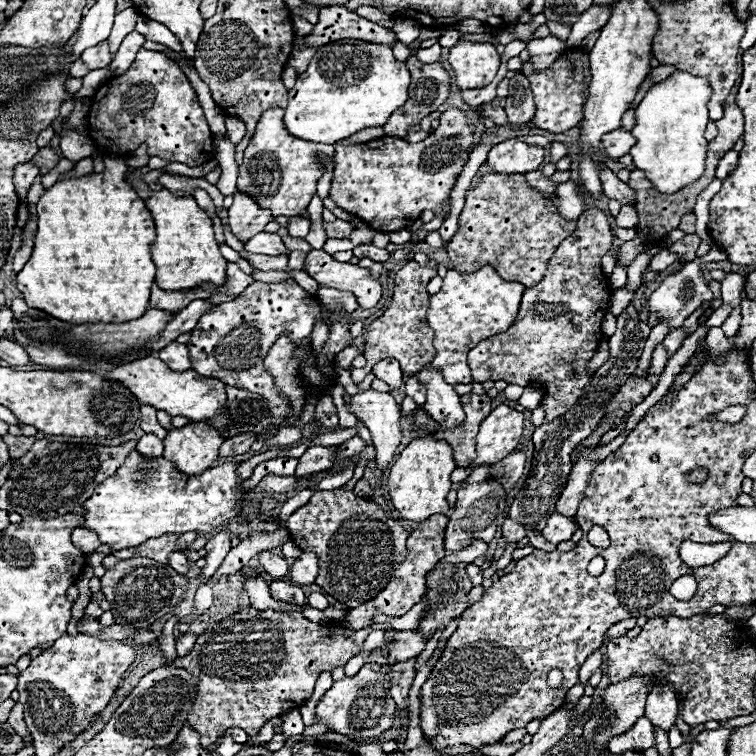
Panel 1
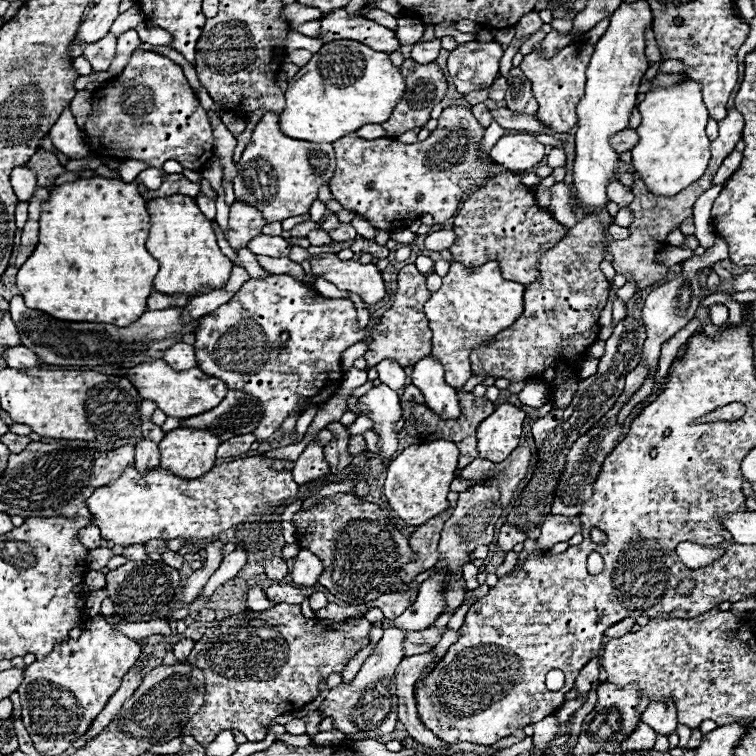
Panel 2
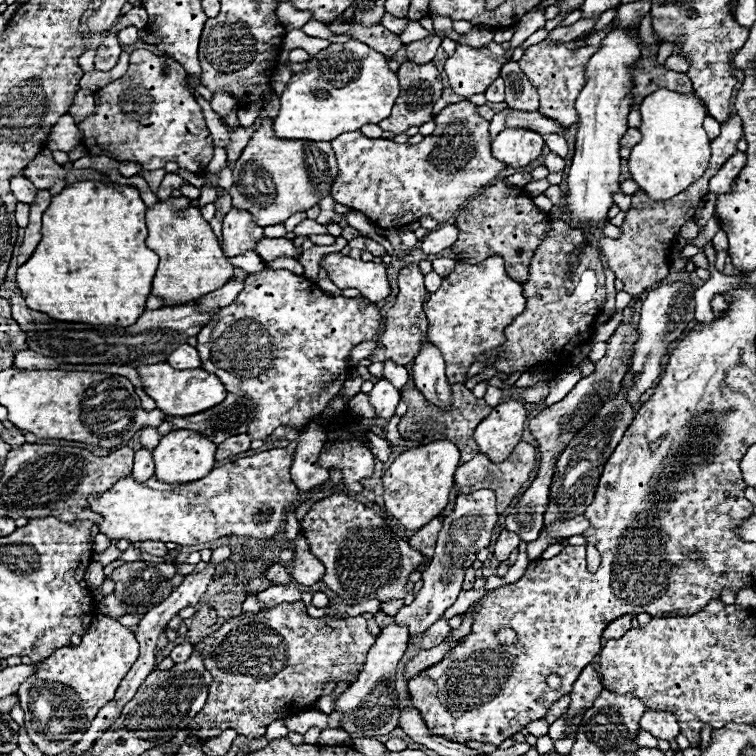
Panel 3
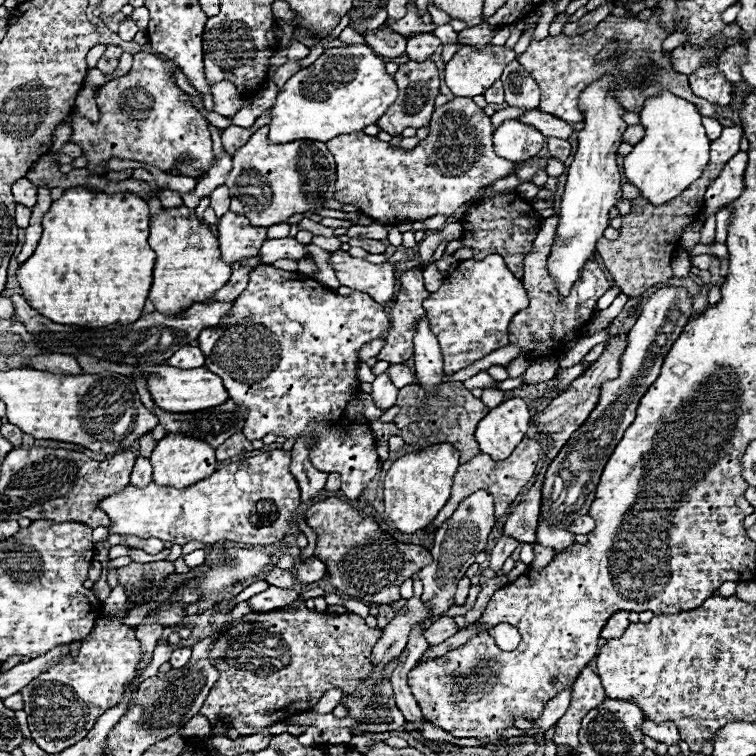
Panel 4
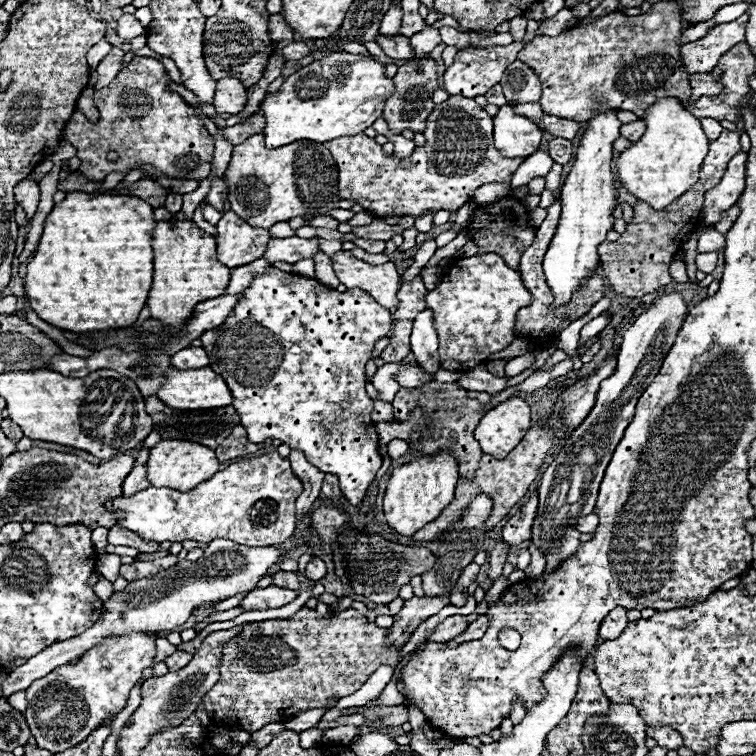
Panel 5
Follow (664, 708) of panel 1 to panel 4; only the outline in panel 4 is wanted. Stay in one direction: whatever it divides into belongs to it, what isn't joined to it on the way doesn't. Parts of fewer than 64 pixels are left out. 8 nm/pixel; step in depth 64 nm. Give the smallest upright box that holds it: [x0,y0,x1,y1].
[642,718,680,744]

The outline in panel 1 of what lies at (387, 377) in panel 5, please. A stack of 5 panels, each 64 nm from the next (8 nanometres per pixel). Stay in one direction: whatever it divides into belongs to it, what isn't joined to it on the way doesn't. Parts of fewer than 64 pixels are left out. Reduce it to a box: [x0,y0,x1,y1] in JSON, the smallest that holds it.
[346,390,402,480]

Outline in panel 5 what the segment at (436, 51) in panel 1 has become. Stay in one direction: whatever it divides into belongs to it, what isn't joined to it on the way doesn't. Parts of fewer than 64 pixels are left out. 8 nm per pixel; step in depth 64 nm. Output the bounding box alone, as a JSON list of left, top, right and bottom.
[410,28,440,58]

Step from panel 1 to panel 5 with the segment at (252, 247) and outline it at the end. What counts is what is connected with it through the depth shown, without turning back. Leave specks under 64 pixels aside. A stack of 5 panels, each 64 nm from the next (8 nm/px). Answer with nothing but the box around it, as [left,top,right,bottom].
[264,236,318,264]

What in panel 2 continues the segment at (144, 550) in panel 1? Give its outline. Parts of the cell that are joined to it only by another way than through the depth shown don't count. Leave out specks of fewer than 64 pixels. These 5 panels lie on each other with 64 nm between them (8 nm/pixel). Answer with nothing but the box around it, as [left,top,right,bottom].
[144,540,168,560]

